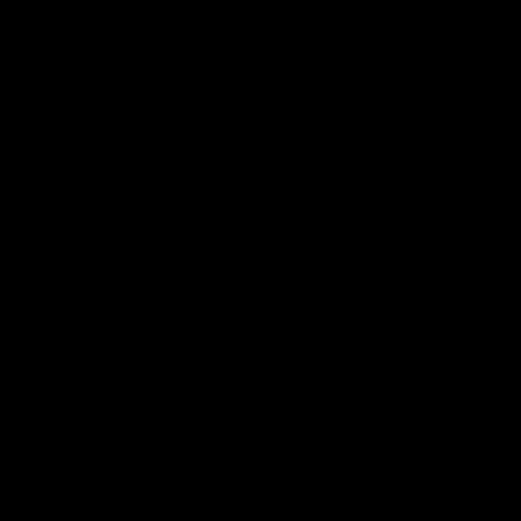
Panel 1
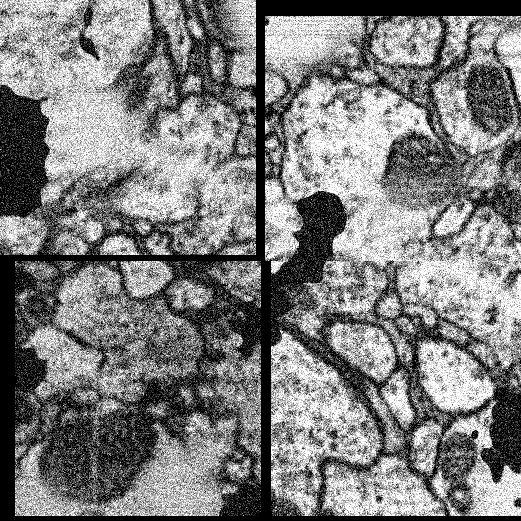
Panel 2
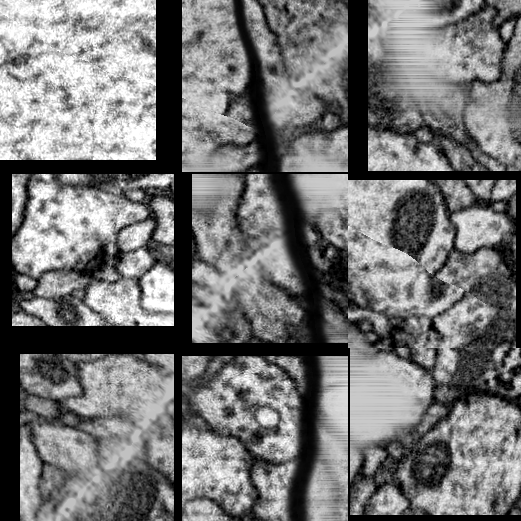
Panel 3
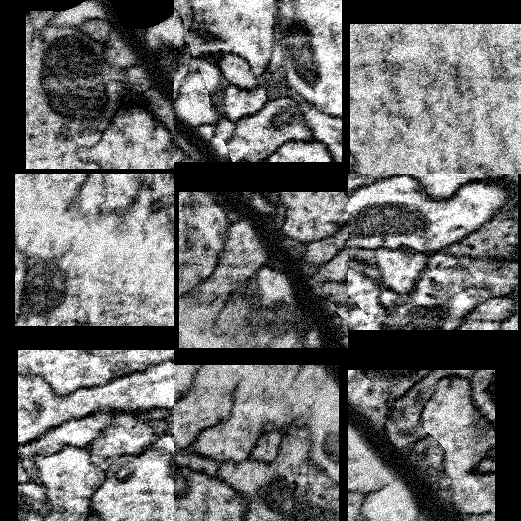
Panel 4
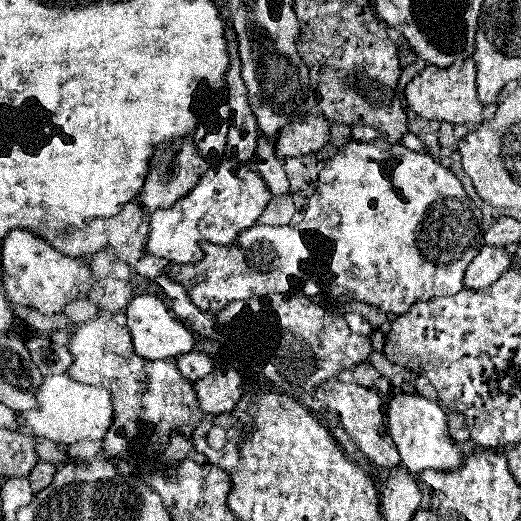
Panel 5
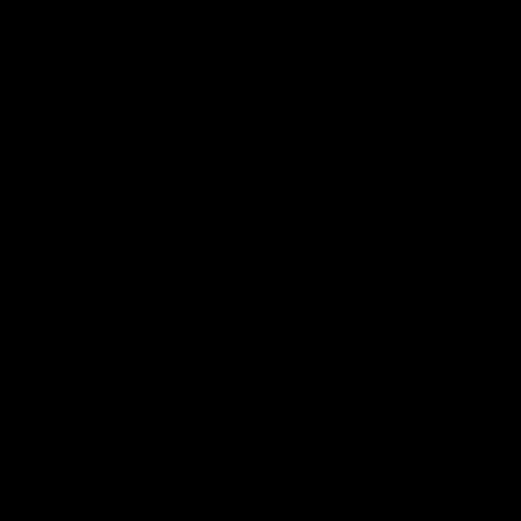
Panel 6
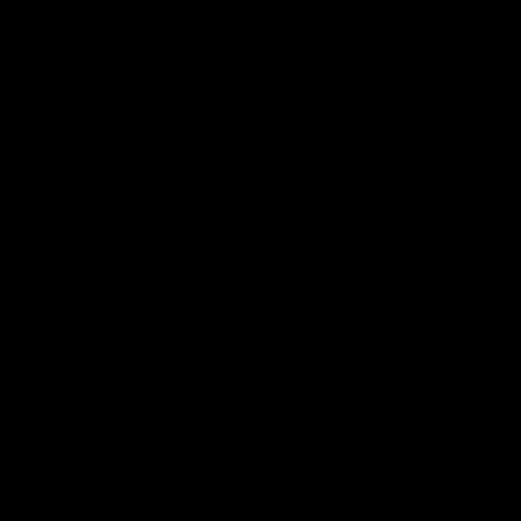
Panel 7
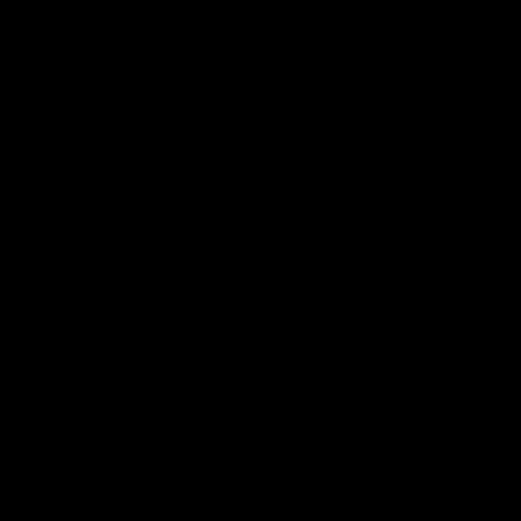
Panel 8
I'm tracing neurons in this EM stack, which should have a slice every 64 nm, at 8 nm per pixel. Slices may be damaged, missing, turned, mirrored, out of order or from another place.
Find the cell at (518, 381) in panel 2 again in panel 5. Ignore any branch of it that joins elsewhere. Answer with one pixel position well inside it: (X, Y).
(519, 464)

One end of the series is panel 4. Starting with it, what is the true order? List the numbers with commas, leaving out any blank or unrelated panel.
4, 3, 5, 2

